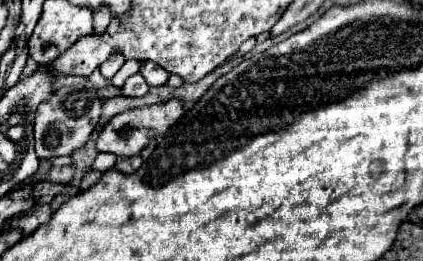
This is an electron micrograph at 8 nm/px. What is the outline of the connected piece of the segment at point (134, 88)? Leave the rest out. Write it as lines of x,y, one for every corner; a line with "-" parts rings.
132,74
124,86
122,86
122,96
130,96
130,98
138,98
138,96
144,96
148,92
148,84
144,82
142,74

